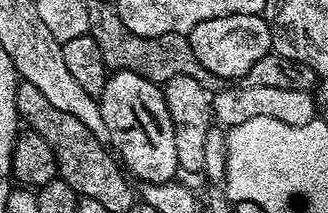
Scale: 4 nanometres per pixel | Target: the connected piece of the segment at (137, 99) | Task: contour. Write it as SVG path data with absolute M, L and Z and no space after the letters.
M113 71L108 76L104 90L98 96L102 121L106 121L107 142L118 156L119 162L126 168L133 180L141 179L141 184L171 183L177 178L178 149L174 149L174 125L170 121L170 109L164 100L164 93L159 83L152 83L133 71Z

